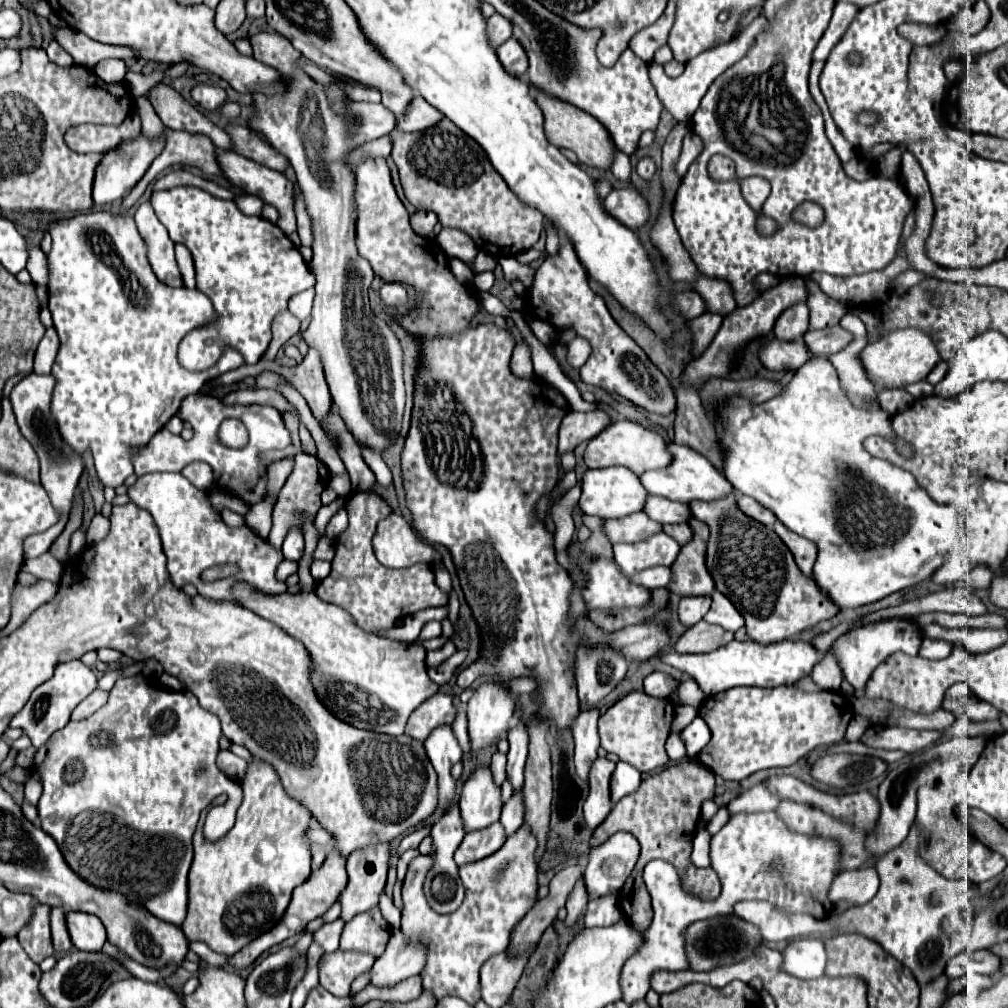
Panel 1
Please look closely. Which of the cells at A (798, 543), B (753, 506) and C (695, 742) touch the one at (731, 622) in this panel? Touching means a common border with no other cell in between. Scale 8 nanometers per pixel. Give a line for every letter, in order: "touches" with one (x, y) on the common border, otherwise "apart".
A: apart
B: apart
C: apart

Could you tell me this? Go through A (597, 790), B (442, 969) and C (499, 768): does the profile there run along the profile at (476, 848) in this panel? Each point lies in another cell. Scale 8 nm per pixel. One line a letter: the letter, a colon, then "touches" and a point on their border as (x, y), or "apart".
A: apart
B: touches (486, 856)
C: apart

